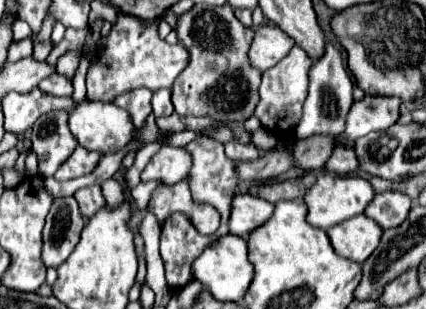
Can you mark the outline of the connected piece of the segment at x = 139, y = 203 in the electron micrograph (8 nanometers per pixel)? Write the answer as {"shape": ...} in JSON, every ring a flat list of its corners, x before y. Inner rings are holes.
{"shape":[[160,181,140,182,140,184,131,190,132,202,139,210,146,209,152,192,161,184]]}

